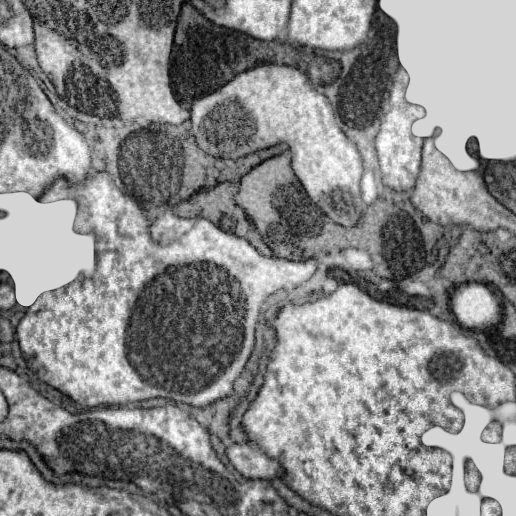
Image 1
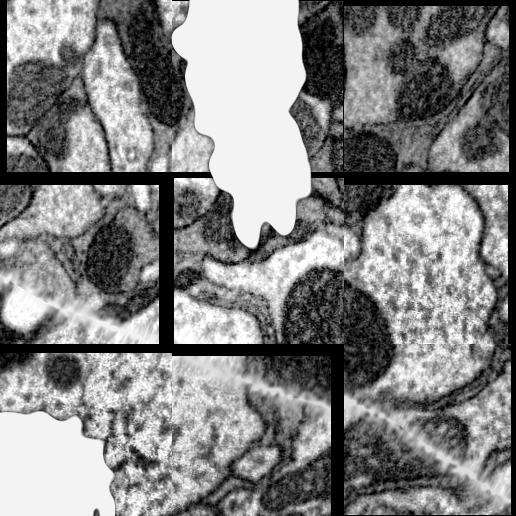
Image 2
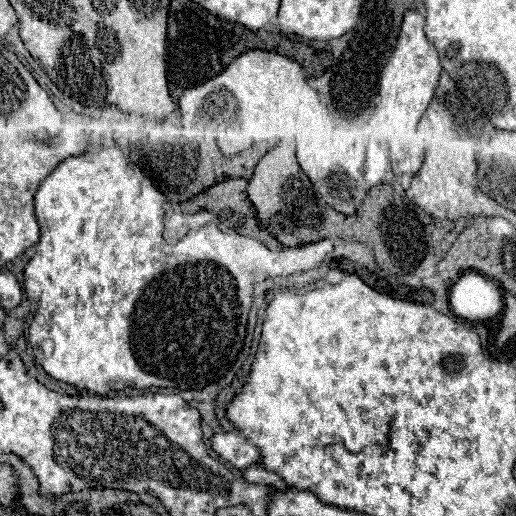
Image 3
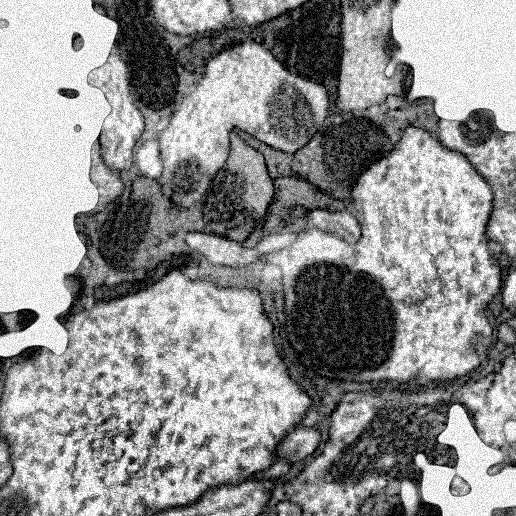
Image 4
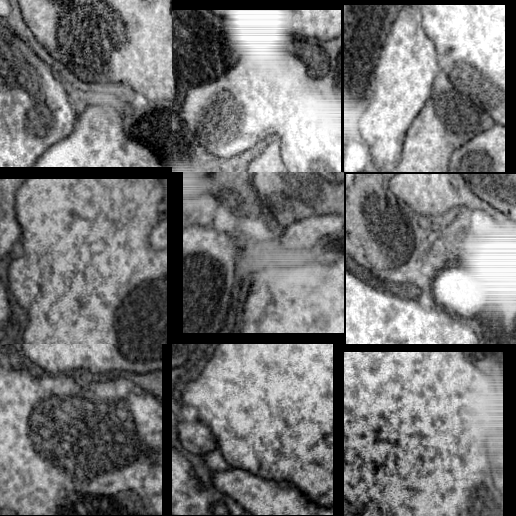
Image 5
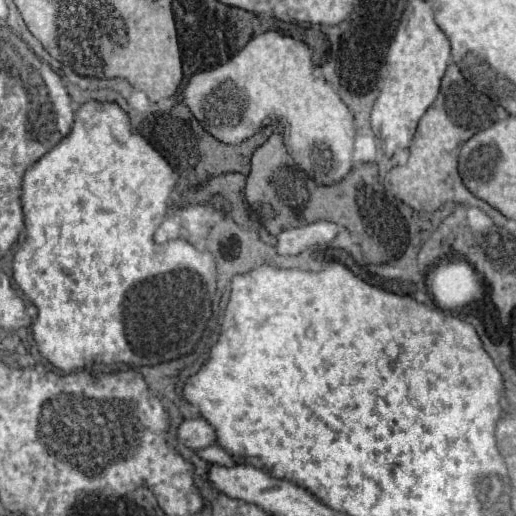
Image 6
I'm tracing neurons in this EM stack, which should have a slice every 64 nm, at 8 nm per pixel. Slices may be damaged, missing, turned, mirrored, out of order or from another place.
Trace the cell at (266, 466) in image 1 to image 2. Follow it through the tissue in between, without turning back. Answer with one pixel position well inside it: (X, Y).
(258, 461)

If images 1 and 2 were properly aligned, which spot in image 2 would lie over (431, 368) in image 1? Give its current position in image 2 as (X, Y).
(77, 373)

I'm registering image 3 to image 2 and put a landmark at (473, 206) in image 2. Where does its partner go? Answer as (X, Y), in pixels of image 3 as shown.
(48, 190)

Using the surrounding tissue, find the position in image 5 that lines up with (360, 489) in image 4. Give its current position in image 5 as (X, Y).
(145, 487)

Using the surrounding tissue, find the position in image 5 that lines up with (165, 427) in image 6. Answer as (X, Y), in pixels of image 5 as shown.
(155, 425)

